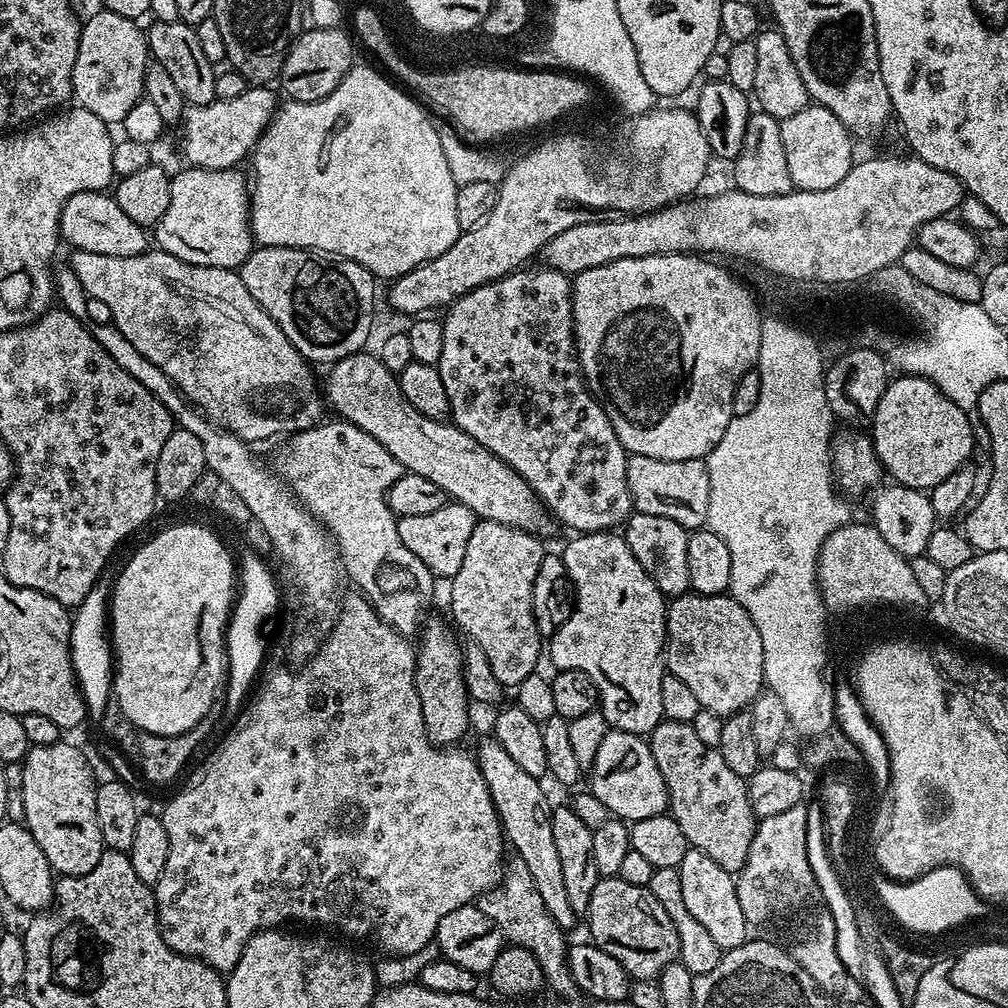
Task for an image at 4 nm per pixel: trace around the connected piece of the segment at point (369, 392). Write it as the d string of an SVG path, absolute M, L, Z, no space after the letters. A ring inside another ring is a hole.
M361 350L337 360L327 372L328 381L322 384L327 407L331 411L333 408L339 419L366 430L370 438L382 442L405 472L430 478L430 482L442 486L449 498L466 505L479 519L502 522L541 538L551 534L554 517L523 477L496 457L491 448L482 446L455 424L418 414L406 402L397 373L386 370L379 355L371 356L368 350Z

